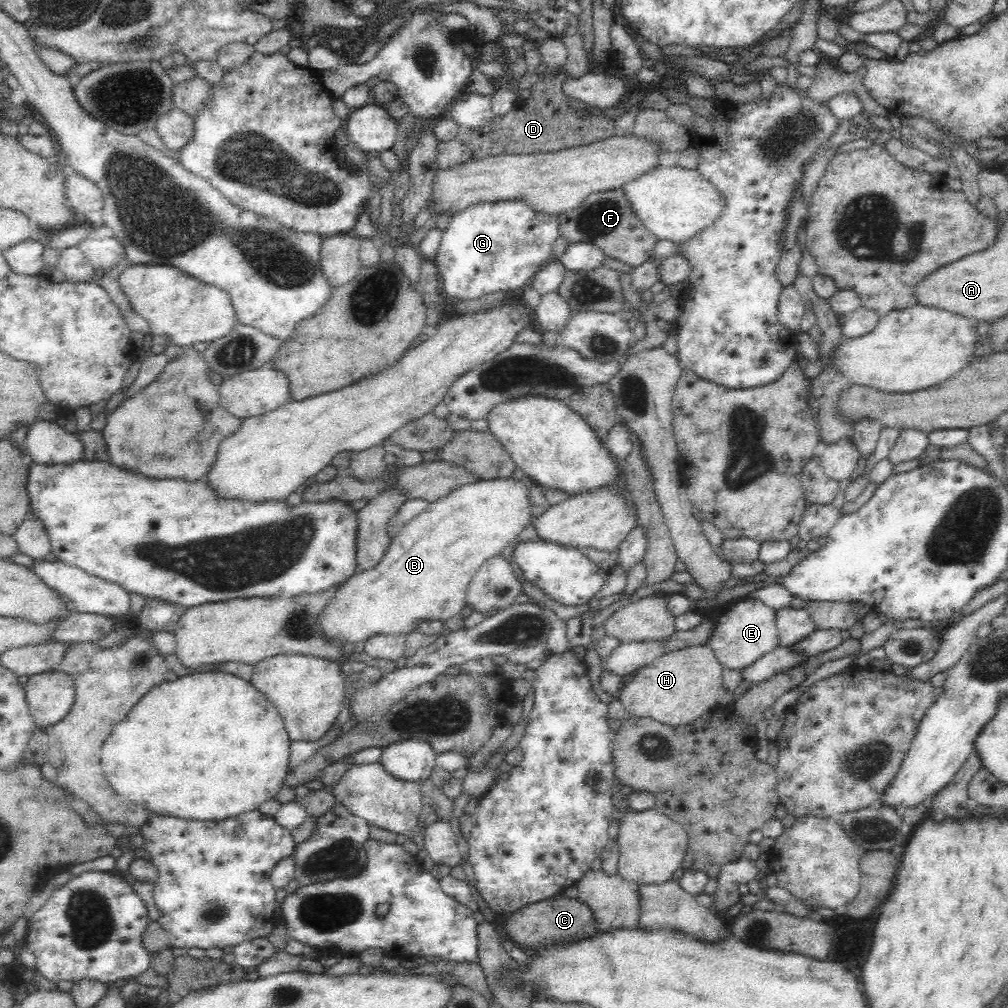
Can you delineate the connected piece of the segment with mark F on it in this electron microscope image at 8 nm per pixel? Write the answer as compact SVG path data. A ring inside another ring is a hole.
M621 188L590 194L578 208L559 214L558 220L561 231L559 235L566 238L569 244L592 243L602 249L606 257L626 262L632 267L656 257L654 248L657 238L634 214L634 209Z

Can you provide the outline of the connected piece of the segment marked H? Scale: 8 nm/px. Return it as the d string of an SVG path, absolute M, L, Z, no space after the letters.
M708 642L699 645L685 646L659 656L652 664L647 664L624 679L619 690L619 701L628 716L650 717L668 726L684 726L700 718L706 711L714 708L718 694L722 690L723 666L716 658L715 652Z

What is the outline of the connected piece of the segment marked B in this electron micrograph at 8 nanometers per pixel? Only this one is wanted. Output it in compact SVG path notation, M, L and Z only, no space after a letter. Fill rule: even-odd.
M511 476L508 478L494 478L490 480L478 480L470 484L464 484L453 490L449 495L439 498L436 502L430 503L429 507L413 518L397 537L393 538L384 557L378 561L378 564L370 570L355 572L350 578L347 578L341 583L337 593L331 598L331 601L325 606L321 616L321 627L323 634L330 640L338 642L364 642L366 638L374 636L374 634L408 634L416 630L416 622L420 620L448 620L452 616L457 616L460 610L464 608L464 598L466 598L466 588L472 580L473 574L484 564L484 562L500 555L506 546L515 544L518 535L531 524L534 518L531 509L531 500L529 497L529 486L521 479L514 479Z

